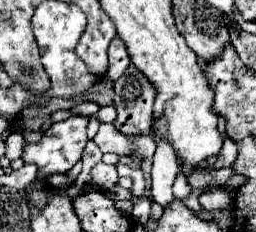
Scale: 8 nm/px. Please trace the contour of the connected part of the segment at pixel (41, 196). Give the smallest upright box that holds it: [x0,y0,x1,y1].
[22,117,88,209]

